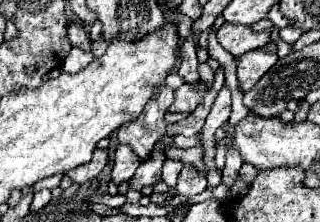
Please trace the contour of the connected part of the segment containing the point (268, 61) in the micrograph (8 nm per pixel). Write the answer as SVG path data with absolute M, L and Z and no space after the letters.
M255 49L241 55L237 61L237 81L241 91L251 89L255 81L259 81L261 75L275 65L277 59L277 53L265 53L263 49Z

